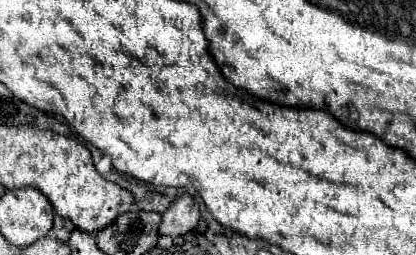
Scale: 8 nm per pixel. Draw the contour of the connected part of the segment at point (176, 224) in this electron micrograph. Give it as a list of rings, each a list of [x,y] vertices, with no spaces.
[[[180,196],[172,202],[172,206],[162,214],[162,224],[158,228],[160,236],[182,236],[186,232],[190,232],[200,220],[200,212],[198,212],[198,204],[188,196]]]

